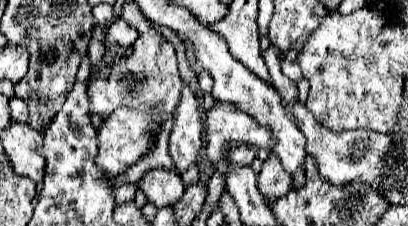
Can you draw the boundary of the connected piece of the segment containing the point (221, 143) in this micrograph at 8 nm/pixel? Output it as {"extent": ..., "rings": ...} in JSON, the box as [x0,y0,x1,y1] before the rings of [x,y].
{"extent":[206,102,272,162],"rings":[[[216,102],[208,112],[208,146],[206,154],[210,162],[218,160],[218,152],[232,148],[236,144],[247,144],[272,150],[272,130],[260,126],[252,116],[236,110],[228,102]]]}

